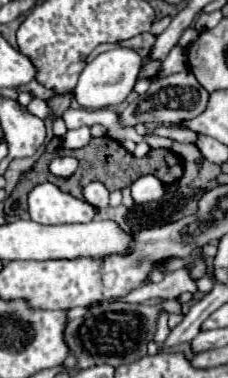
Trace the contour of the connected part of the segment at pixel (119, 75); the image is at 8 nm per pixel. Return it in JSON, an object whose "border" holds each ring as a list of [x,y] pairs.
{"border":[[[116,48],[116,50],[108,50],[108,52],[98,54],[82,70],[80,80],[74,88],[74,98],[78,100],[78,104],[82,108],[88,108],[88,110],[110,108],[110,106],[122,104],[128,98],[128,94],[132,92],[132,86],[138,78],[138,72],[140,72],[140,64],[142,64],[140,54],[130,48]]]}

